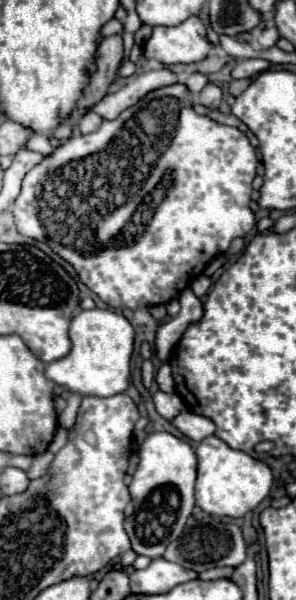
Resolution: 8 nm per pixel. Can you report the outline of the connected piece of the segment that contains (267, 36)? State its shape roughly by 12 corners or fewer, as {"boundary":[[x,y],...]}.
{"boundary":[[274,26],[258,32],[258,40],[264,48],[280,40]]}

